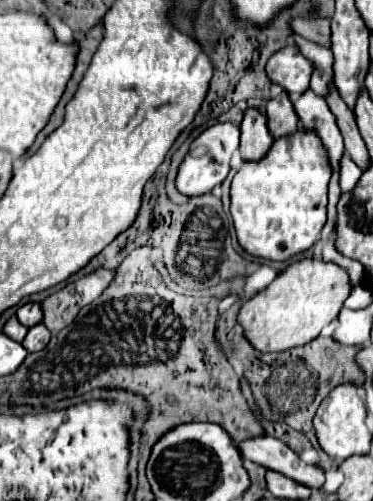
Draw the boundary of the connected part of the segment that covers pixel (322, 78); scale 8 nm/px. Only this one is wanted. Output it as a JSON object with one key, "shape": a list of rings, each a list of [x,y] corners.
{"shape":[[[293,36],[291,40],[297,46],[301,46],[299,50],[305,52],[305,56],[313,62],[311,90],[315,90],[315,94],[327,96],[327,92],[331,92],[331,86],[335,86],[335,80],[333,80],[334,57],[331,48],[323,48],[301,36]]]}

